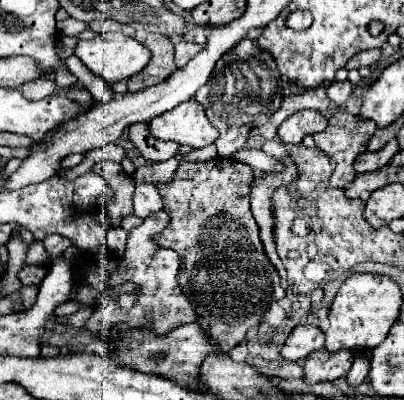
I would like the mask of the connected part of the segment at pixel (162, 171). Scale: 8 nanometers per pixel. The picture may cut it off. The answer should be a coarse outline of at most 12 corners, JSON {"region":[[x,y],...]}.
{"region":[[178,149],[166,163],[152,163],[136,169],[136,183],[160,185],[172,179],[172,173],[192,149]]}

